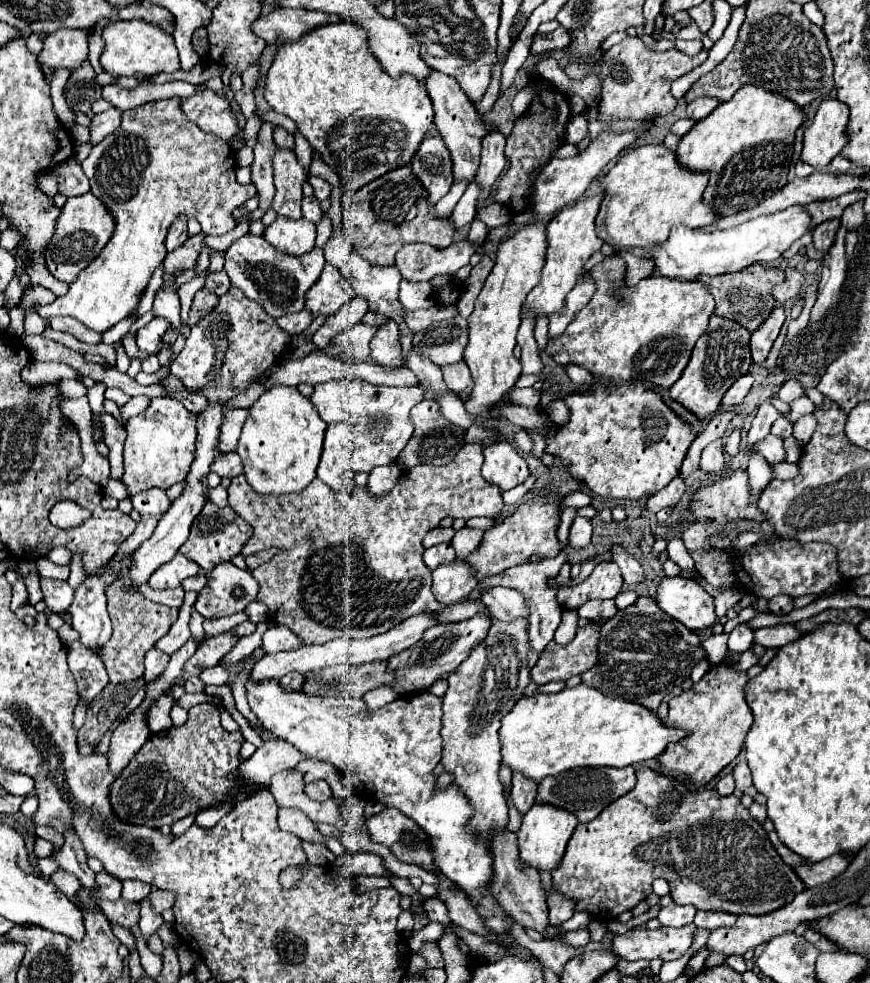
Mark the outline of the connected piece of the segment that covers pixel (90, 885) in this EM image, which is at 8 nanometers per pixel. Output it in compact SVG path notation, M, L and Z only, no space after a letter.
M70 827L64 831L64 845L52 855L52 859L56 859L62 869L66 869L66 871L74 873L76 877L80 877L82 887L86 887L88 891L94 893L94 889L96 889L96 875L88 867L88 863L86 863L88 855L86 855L78 835Z

